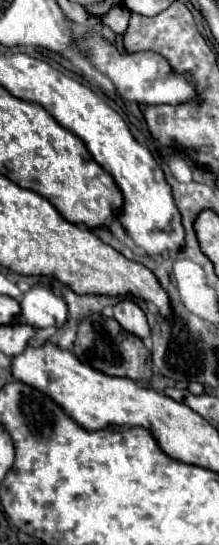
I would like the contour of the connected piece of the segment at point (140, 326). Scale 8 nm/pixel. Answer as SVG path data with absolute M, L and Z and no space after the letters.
M121 300L113 306L115 312L115 320L123 326L123 330L139 336L139 338L147 338L149 336L149 324L147 318L143 314L143 310L131 302L131 300Z

